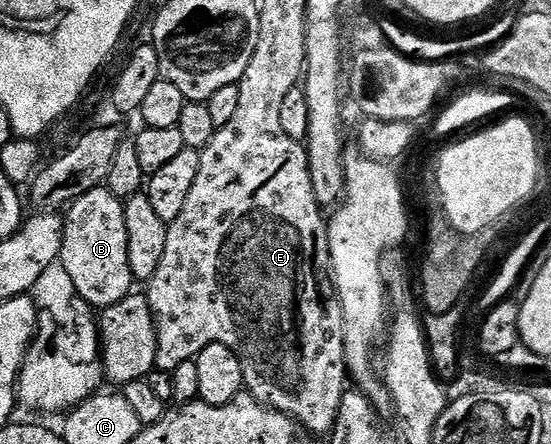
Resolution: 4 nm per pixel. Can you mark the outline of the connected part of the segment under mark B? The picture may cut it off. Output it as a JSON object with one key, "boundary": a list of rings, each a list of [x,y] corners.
{"boundary":[[[105,186],[87,188],[69,205],[70,213],[64,216],[60,268],[62,264],[70,279],[69,287],[76,293],[77,299],[94,310],[110,308],[131,295],[130,283],[136,280],[130,268],[123,205],[123,201]]]}

